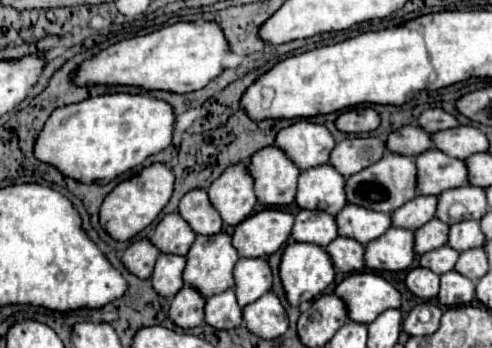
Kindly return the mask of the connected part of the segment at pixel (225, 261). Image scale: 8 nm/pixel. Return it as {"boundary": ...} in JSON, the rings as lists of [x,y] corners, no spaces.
{"boundary":[[[225,232],[213,234],[213,236],[197,236],[189,254],[187,254],[187,266],[183,270],[185,284],[193,286],[201,296],[209,298],[219,292],[225,292],[233,288],[233,268],[239,260],[237,250],[231,244],[231,236]]]}

